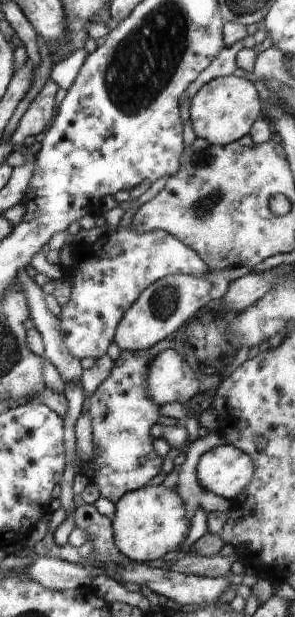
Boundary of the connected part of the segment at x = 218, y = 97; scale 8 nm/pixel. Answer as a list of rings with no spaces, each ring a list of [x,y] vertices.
[[[223,76],[203,84],[191,99],[190,120],[193,131],[199,139],[209,140],[213,145],[227,145],[247,135],[261,118],[261,99],[255,91],[255,85],[247,78]]]

